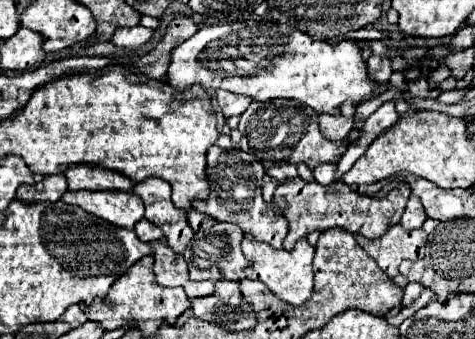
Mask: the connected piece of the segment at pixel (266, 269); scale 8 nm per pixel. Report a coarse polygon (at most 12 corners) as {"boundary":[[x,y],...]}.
{"boundary":[[242,240],[248,280],[282,302],[304,304],[314,292],[314,248],[292,252]]}

